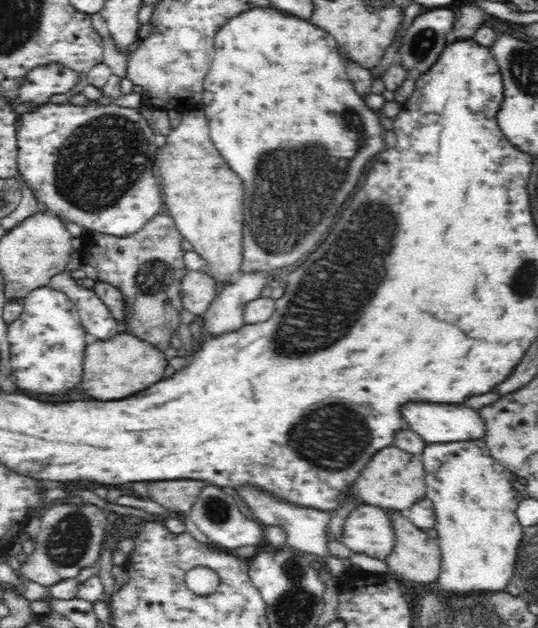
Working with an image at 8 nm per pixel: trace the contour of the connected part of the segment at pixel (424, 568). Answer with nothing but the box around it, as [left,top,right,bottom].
[383,509,441,584]

